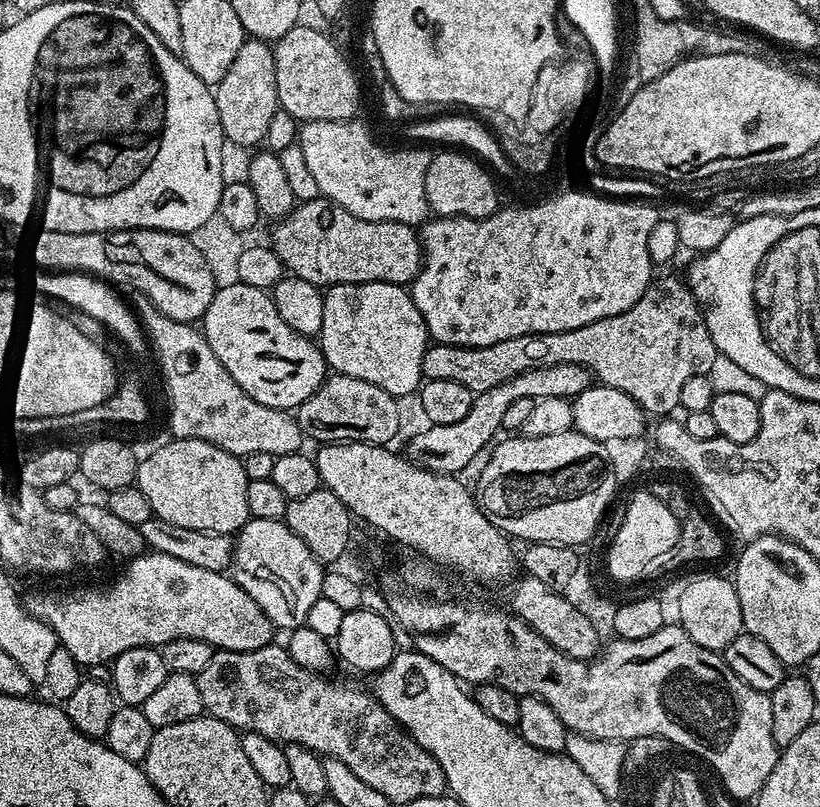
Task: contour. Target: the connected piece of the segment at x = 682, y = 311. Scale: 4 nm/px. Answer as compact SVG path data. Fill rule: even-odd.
M668 276L665 280L653 279L648 289L634 302L634 306L630 306L630 310L610 318L595 320L586 326L578 326L578 330L506 338L494 342L494 346L481 348L429 343L426 354L422 358L424 380L462 382L462 386L466 386L475 394L494 390L494 386L502 386L502 382L531 368L573 364L582 366L592 373L603 387L617 388L622 390L622 394L630 394L630 398L634 398L634 402L638 402L638 406L643 408L649 417L664 418L680 408L682 385L689 378L707 376L710 365L718 354L710 338L710 330L704 321L704 312L700 304L701 301L688 289L687 283L681 277L680 280L676 276Z

